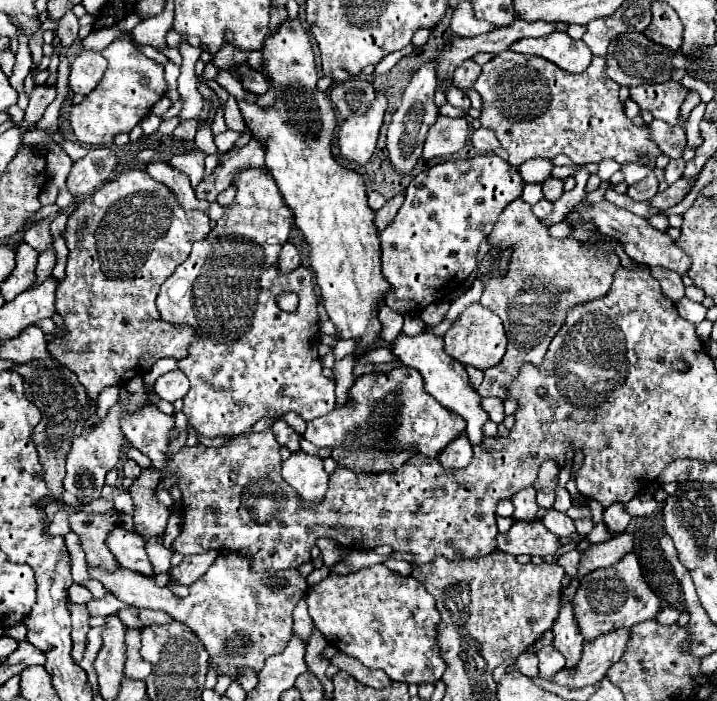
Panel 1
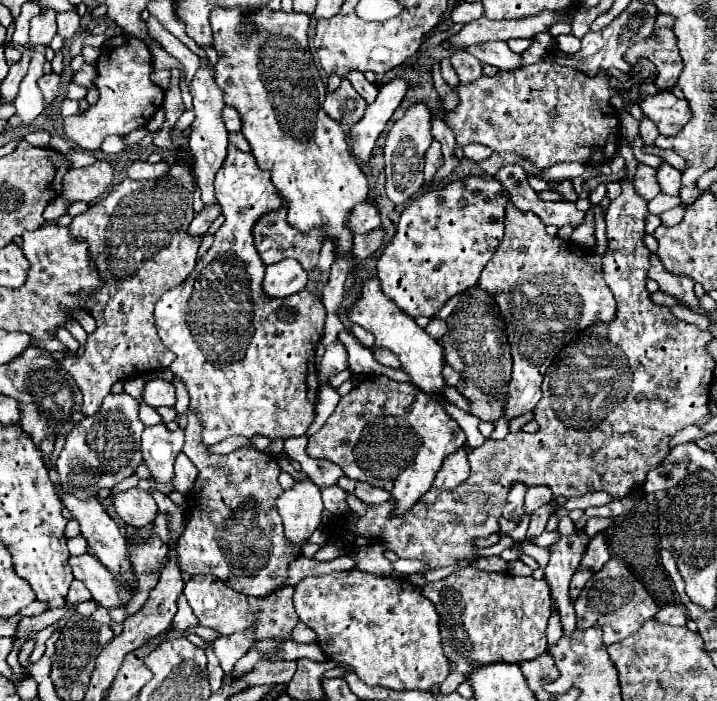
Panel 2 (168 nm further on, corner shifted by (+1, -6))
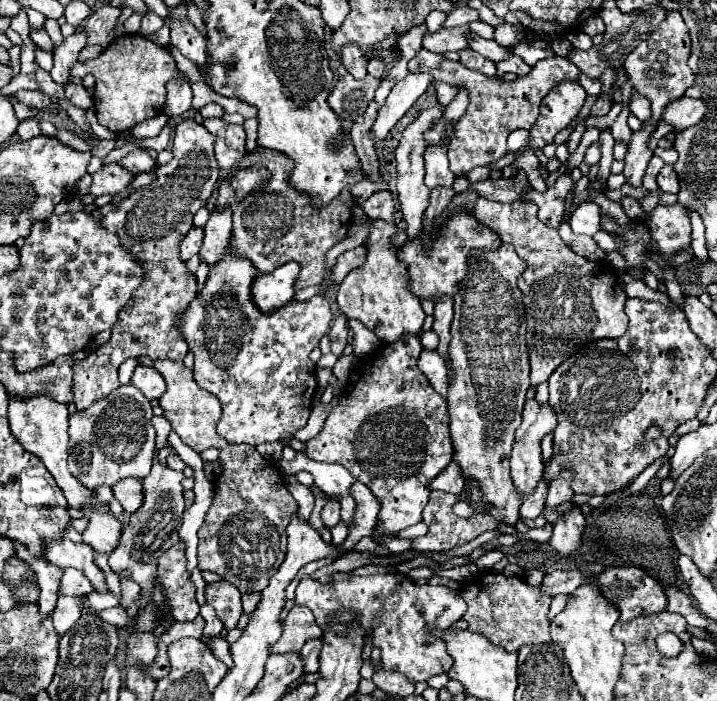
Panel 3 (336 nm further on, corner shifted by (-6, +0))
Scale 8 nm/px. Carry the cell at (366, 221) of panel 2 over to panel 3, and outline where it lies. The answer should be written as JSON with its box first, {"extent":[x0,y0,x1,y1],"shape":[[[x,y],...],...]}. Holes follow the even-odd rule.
{"extent":[338,220,426,342],"shape":[[[384,220],[372,224],[372,232],[366,240],[366,262],[354,268],[344,282],[338,286],[338,306],[348,318],[364,322],[382,342],[400,340],[404,334],[420,334],[426,314],[422,312],[420,300],[408,290],[408,270],[404,262],[398,260],[400,246],[392,244],[396,226]]]}

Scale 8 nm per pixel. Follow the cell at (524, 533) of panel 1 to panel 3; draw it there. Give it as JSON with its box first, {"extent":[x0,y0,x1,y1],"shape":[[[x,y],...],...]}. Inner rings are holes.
{"extent":[546,470,574,510],"shape":[[[562,470],[552,482],[548,482],[548,498],[546,498],[546,510],[554,510],[554,506],[568,502],[574,492],[570,488],[574,474],[572,470]]]}

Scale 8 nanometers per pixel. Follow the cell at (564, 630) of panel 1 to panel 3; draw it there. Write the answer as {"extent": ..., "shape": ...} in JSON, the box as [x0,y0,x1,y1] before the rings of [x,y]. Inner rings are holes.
{"extent":[548,504,584,556],"shape":[[[574,504],[570,512],[564,512],[556,522],[552,522],[552,538],[548,544],[558,552],[558,556],[574,556],[576,550],[582,546],[582,530],[584,516],[578,504]]]}

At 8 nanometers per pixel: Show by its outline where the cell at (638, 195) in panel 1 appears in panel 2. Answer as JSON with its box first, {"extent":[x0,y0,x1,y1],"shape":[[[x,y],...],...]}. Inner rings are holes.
{"extent":[635,164,661,200],"shape":[[[645,164],[637,166],[637,172],[635,172],[635,192],[641,198],[645,198],[645,200],[653,200],[661,192],[659,184],[657,184],[657,170],[655,168],[645,166]]]}

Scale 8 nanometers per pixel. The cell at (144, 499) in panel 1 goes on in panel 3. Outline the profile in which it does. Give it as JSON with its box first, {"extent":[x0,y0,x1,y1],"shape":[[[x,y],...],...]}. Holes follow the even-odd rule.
{"extent":[112,478,144,514],"shape":[[[128,478],[128,480],[120,480],[118,484],[112,486],[116,500],[122,504],[122,508],[132,514],[136,512],[136,508],[140,508],[140,500],[144,500],[142,492],[140,492],[140,480],[138,478]]]}

